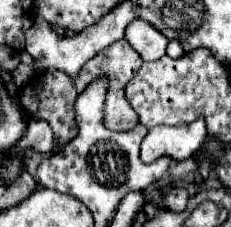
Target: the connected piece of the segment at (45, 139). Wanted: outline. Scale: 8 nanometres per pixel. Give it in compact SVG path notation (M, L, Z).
M30 119L25 134L25 148L33 148L37 152L53 150L53 131L47 120Z

